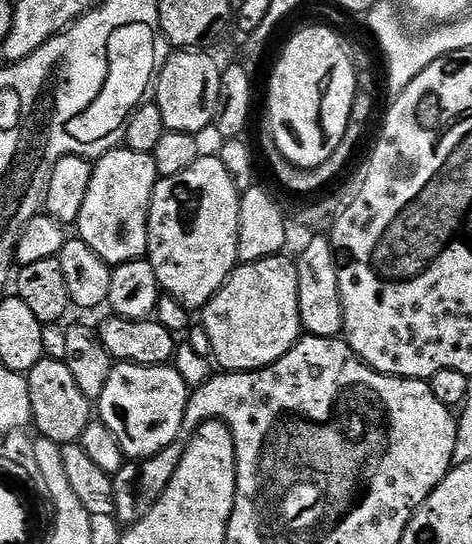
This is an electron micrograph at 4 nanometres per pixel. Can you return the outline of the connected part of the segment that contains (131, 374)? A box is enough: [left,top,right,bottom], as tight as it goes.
[97,360,188,460]

